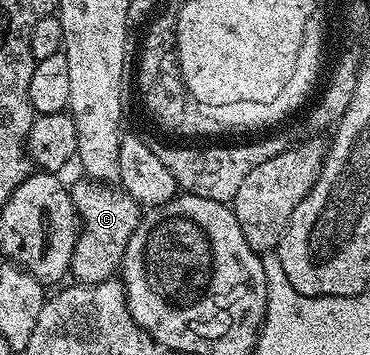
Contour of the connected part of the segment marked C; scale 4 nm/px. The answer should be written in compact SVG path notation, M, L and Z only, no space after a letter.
M85 176L79 178L79 182L69 183L68 186L76 218L80 223L80 233L74 239L70 274L78 277L75 279L81 285L91 286L106 282L121 271L126 251L131 249L136 238L140 207L121 189L95 182Z

